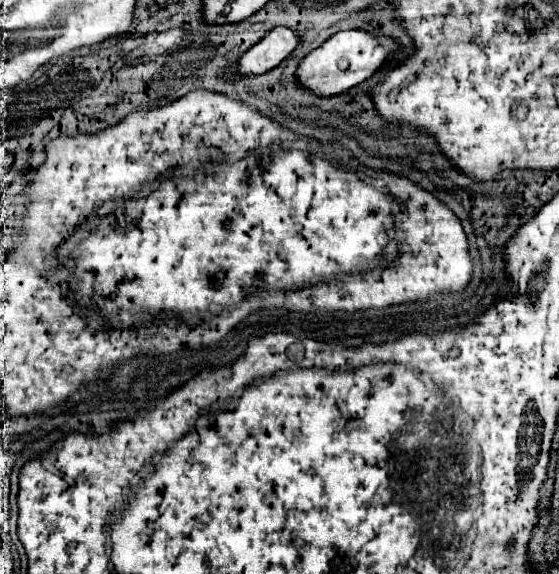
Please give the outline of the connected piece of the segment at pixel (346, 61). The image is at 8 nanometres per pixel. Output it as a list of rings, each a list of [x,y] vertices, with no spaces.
[[[339,31],[331,39],[327,39],[321,47],[307,53],[295,71],[295,81],[313,91],[317,97],[333,97],[339,95],[357,83],[369,79],[387,59],[389,51],[395,51],[397,45],[389,37],[373,37],[365,31]]]

